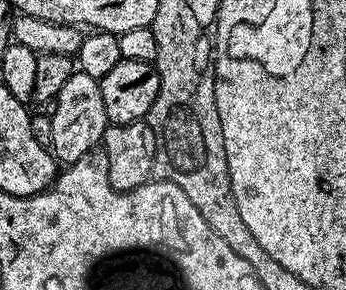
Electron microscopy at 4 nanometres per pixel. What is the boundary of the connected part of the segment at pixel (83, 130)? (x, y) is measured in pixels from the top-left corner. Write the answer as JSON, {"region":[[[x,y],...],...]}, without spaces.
{"region":[[[76,70],[68,81],[60,88],[51,113],[52,142],[51,153],[64,166],[73,165],[88,151],[95,149],[109,126],[107,113],[104,109],[103,90],[99,79]]]}

